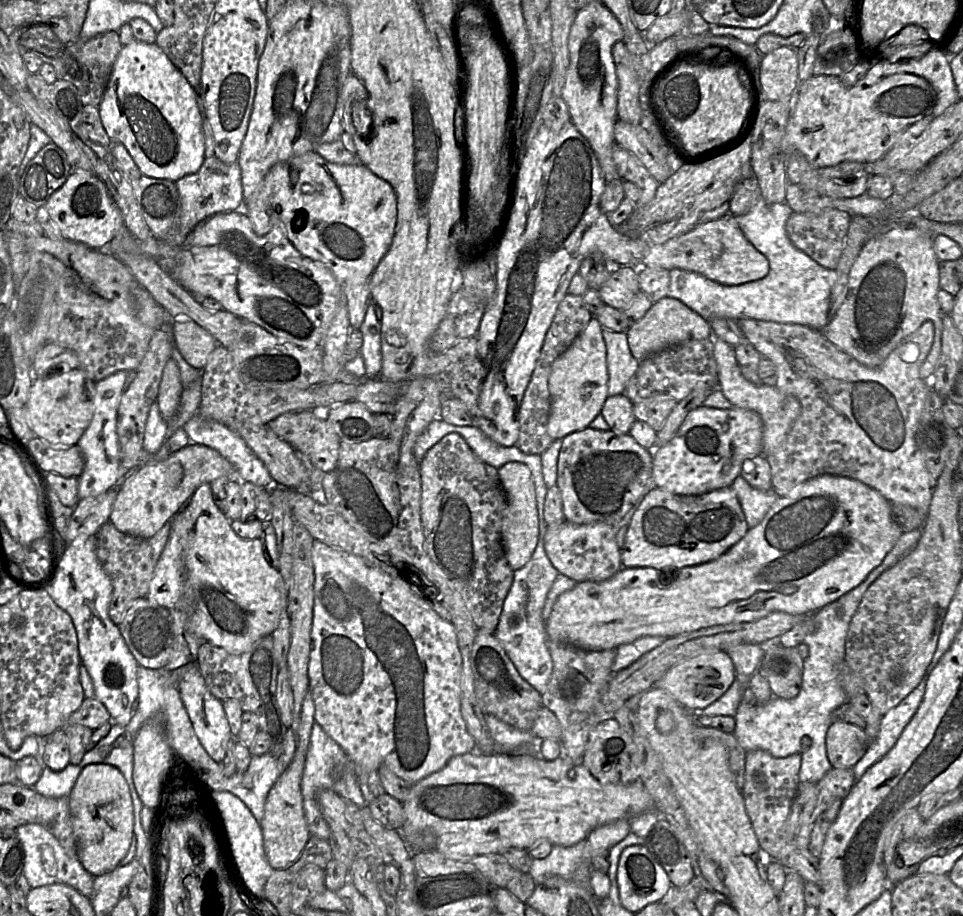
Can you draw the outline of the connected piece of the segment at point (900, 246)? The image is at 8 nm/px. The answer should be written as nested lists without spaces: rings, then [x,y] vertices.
[[[894,228],[889,230],[886,233],[871,237],[866,241],[866,243],[861,248],[853,266],[848,275],[848,282],[846,287],[846,295],[834,314],[834,316],[829,320],[829,322],[820,330],[823,336],[829,340],[832,344],[837,346],[842,351],[846,352],[852,356],[855,360],[867,367],[878,367],[881,365],[884,360],[889,356],[889,354],[897,348],[909,335],[917,331],[925,322],[931,322],[934,327],[934,342],[931,347],[931,350],[925,360],[920,366],[920,376],[926,380],[929,384],[929,381],[935,370],[940,352],[941,352],[941,335],[943,329],[943,314],[937,298],[938,291],[940,290],[939,285],[939,260],[937,259],[934,249],[933,249],[933,240],[932,236],[924,231],[921,231],[916,228]]]

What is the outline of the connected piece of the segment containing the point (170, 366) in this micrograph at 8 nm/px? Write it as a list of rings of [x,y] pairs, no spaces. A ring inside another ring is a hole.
[[[170,359],[163,369],[156,397],[159,411],[167,422],[175,416],[179,408],[182,390],[178,366],[173,359]]]

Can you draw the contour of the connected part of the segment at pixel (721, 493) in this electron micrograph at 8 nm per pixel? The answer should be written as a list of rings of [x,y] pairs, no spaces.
[[[655,487],[640,502],[628,524],[620,549],[625,568],[651,567],[664,571],[708,563],[731,549],[749,531],[732,487],[701,495],[677,495]]]

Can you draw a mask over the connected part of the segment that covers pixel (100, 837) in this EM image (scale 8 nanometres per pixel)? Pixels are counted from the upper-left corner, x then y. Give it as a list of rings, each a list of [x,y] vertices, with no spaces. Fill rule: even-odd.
[[[110,764],[87,765],[72,789],[69,802],[75,845],[83,867],[94,877],[115,870],[135,835],[133,800],[123,773]]]

